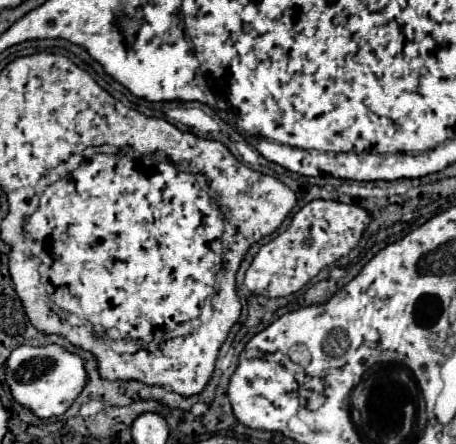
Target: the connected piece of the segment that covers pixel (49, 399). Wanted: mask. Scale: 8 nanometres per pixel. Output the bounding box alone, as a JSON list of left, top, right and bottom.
[5,345,87,419]

